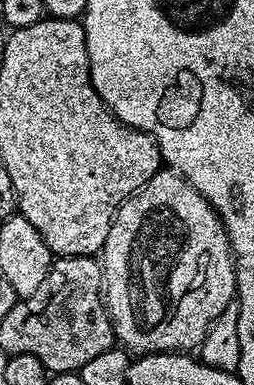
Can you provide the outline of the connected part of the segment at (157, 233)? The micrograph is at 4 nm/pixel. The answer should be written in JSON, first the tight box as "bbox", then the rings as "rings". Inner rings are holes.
{"bbox":[102,167,236,355],"rings":[[[161,167],[140,190],[121,203],[119,211],[116,212],[116,218],[112,221],[110,235],[106,235],[106,243],[102,250],[102,268],[104,271],[104,288],[102,290],[104,307],[108,311],[108,318],[112,320],[115,340],[125,350],[136,355],[183,353],[199,350],[200,344],[206,339],[208,328],[214,323],[214,319],[218,319],[218,315],[222,315],[222,311],[226,311],[226,307],[233,304],[236,295],[236,263],[222,219],[216,214],[211,203],[181,173],[167,167]]]}

